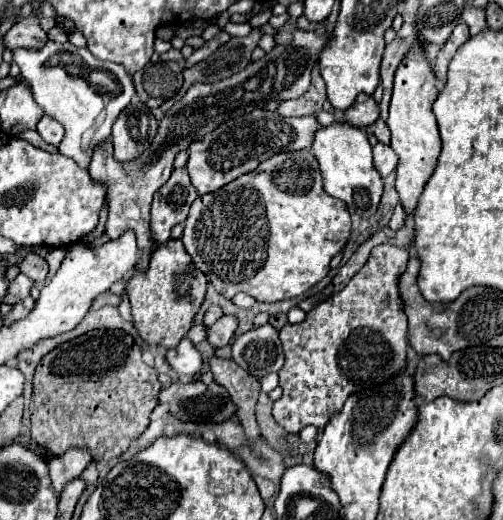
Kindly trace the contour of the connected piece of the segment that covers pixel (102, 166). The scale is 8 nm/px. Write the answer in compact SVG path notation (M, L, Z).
M292 22L286 24L276 34L276 48L268 52L262 60L252 62L242 72L232 74L230 78L212 82L212 84L192 84L190 90L164 114L158 124L158 134L152 140L150 148L146 148L138 158L130 162L118 162L112 154L112 144L96 146L89 173L96 182L106 186L106 206L108 206L108 220L106 220L106 234L110 238L118 238L122 230L134 230L140 248L140 262L138 268L148 266L148 256L156 248L150 242L150 202L158 188L170 178L174 156L186 150L192 142L204 138L216 126L230 118L238 118L248 114L254 108L264 108L270 100L290 100L302 96L310 86L310 58L312 66L318 62L320 52L326 44L328 36L316 36L314 32L294 30Z

